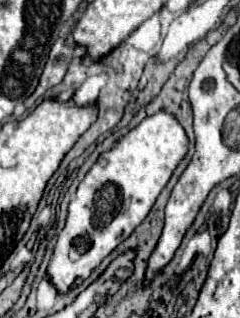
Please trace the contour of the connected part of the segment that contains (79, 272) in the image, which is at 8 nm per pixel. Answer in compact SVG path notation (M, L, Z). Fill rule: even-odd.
M157 111L145 117L135 129L125 133L109 151L101 153L95 165L79 183L75 199L69 203L69 215L65 229L53 251L53 259L47 269L47 277L55 283L59 293L67 293L79 277L89 277L91 271L121 243L131 231L145 219L153 207L157 195L167 185L173 169L187 155L189 137L177 117L169 111ZM77 237L87 237L91 247L81 255L81 259L71 261L69 249L71 241Z

